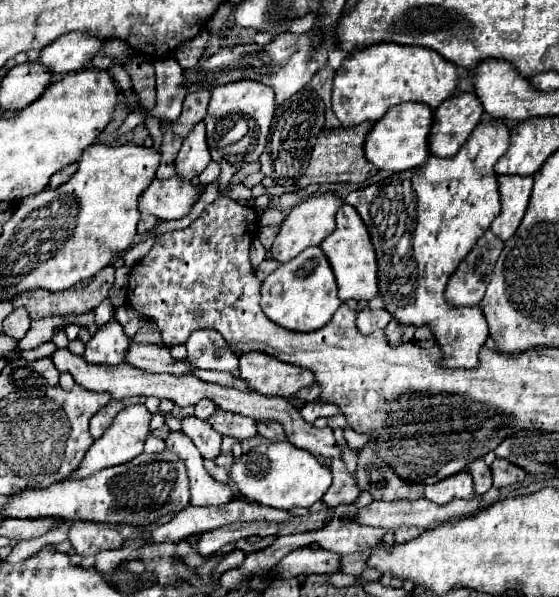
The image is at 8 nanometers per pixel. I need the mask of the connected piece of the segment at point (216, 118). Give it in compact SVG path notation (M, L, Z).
M238 80L232 84L222 84L216 86L212 90L212 98L208 104L208 112L206 112L206 138L208 138L208 146L216 148L218 140L224 136L224 124L226 124L226 132L228 132L228 122L222 122L224 118L230 118L232 114L244 114L248 118L252 118L256 122L256 132L258 132L258 146L254 150L254 160L262 154L272 118L274 118L274 110L276 110L276 96L272 92L272 88L264 86L264 84L256 84L256 80Z

